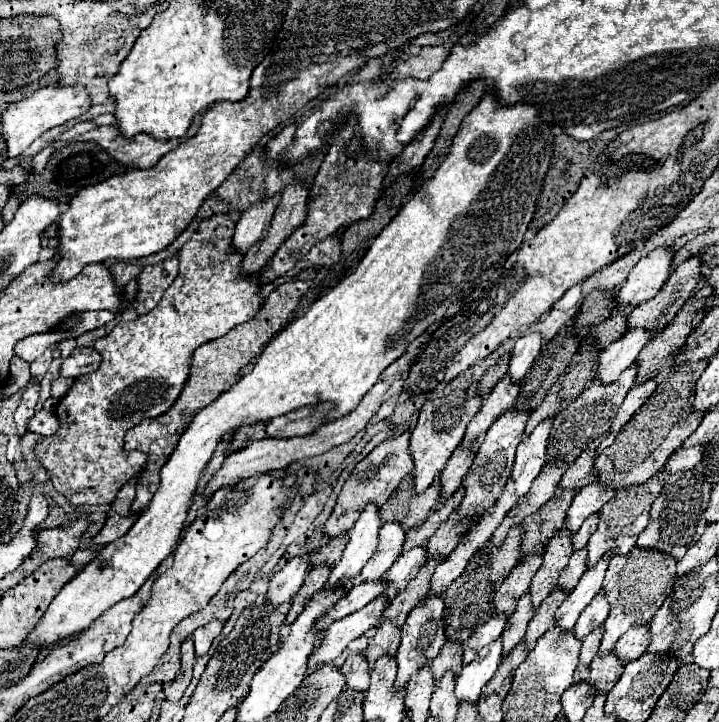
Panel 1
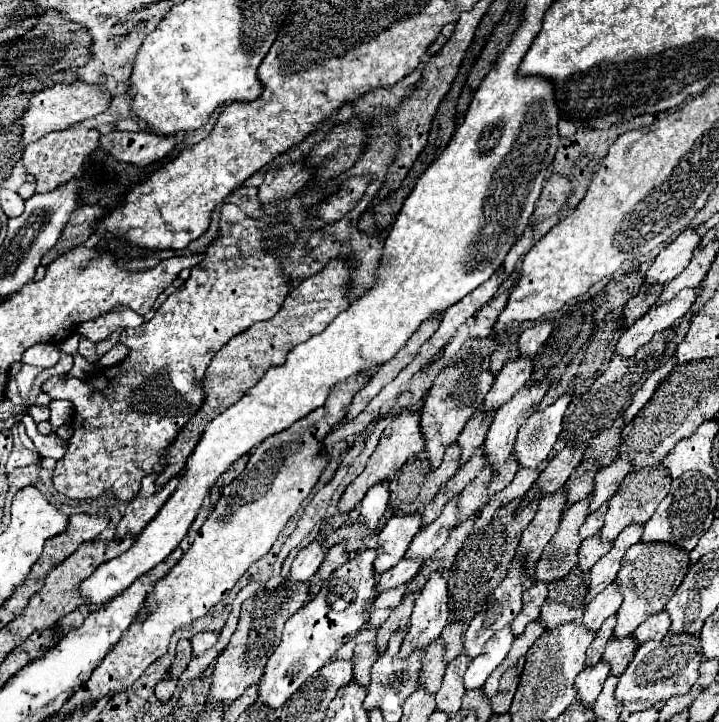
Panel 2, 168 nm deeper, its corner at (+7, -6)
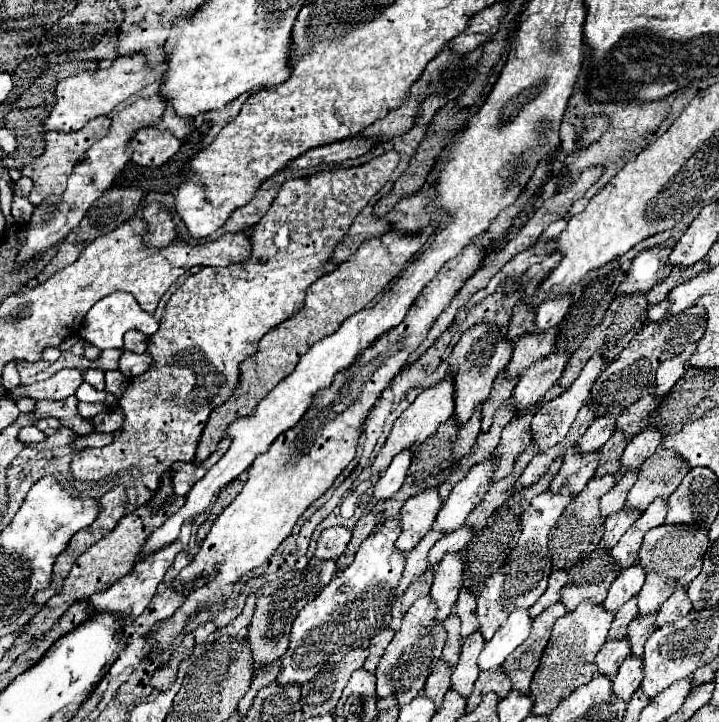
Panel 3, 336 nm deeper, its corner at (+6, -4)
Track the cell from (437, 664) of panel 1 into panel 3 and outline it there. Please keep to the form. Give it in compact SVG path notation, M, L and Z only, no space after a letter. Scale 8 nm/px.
M468 588L460 590L458 602L456 602L456 614L462 620L462 636L466 638L478 628L478 618L476 618L476 598Z

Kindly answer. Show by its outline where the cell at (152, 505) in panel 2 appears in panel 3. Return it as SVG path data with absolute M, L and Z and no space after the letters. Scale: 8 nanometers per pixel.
M224 438L220 442L218 450L202 464L194 464L194 462L174 464L172 468L178 468L178 472L174 472L174 496L186 496L190 492L190 488L194 486L194 482L198 482L198 478L202 478L224 456L228 446L230 446L230 438Z

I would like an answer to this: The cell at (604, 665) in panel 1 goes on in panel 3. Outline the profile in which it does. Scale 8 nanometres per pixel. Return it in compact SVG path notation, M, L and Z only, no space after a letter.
M656 612L652 614L646 614L646 618L638 616L630 622L630 628L626 632L626 636L630 638L630 644L632 644L632 654L640 654L644 652L644 644L648 640L648 636L656 630Z

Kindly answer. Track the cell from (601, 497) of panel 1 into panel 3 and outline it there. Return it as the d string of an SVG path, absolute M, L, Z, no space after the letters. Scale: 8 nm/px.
M644 428L640 434L636 434L622 454L622 470L634 470L638 468L646 458L650 458L658 444L662 442L662 432L658 428Z

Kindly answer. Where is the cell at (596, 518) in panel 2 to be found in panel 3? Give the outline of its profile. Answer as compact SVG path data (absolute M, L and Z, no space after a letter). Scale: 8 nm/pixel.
M628 470L618 480L618 484L606 496L602 496L602 500L600 500L600 512L602 512L602 516L610 516L610 514L618 512L620 508L624 508L626 496L628 496L628 492L630 492L630 488L634 486L636 480L638 480L638 470Z

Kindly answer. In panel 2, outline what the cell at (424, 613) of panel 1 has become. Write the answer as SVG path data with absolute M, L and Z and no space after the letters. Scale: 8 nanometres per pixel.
M433 572L431 578L425 582L419 598L415 600L415 608L409 620L409 628L405 640L401 644L399 656L407 658L417 648L425 648L435 642L447 622L447 586L441 572Z

